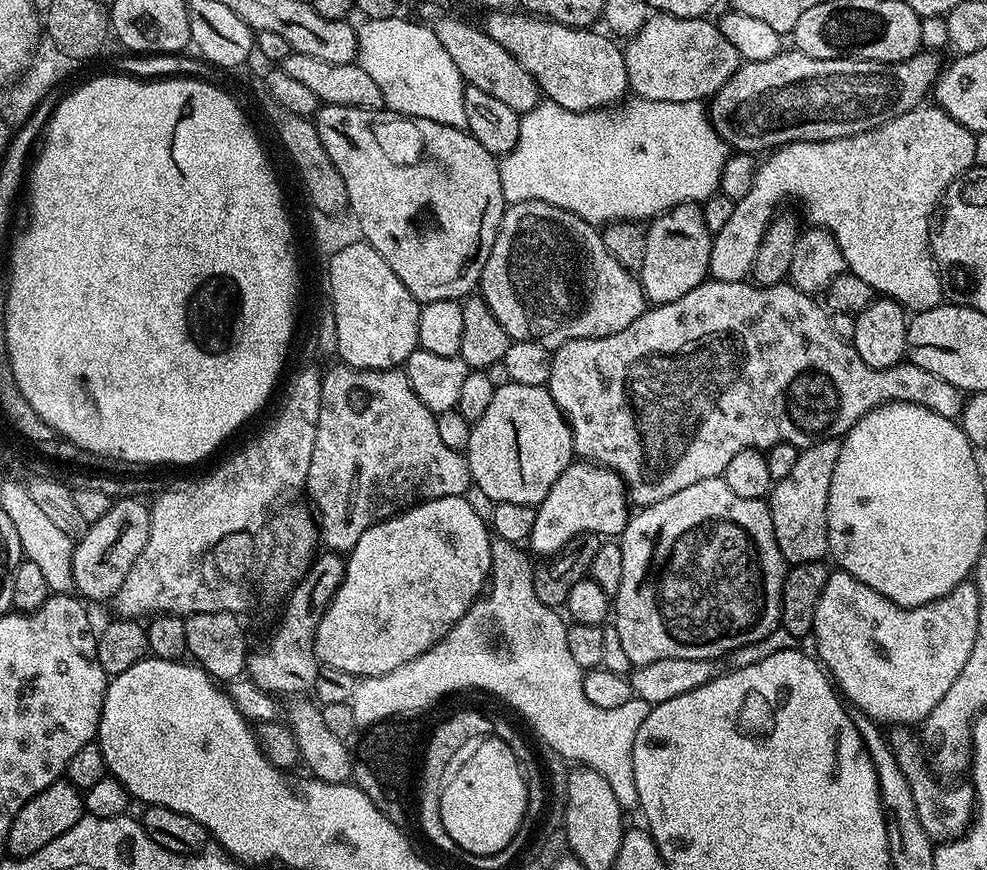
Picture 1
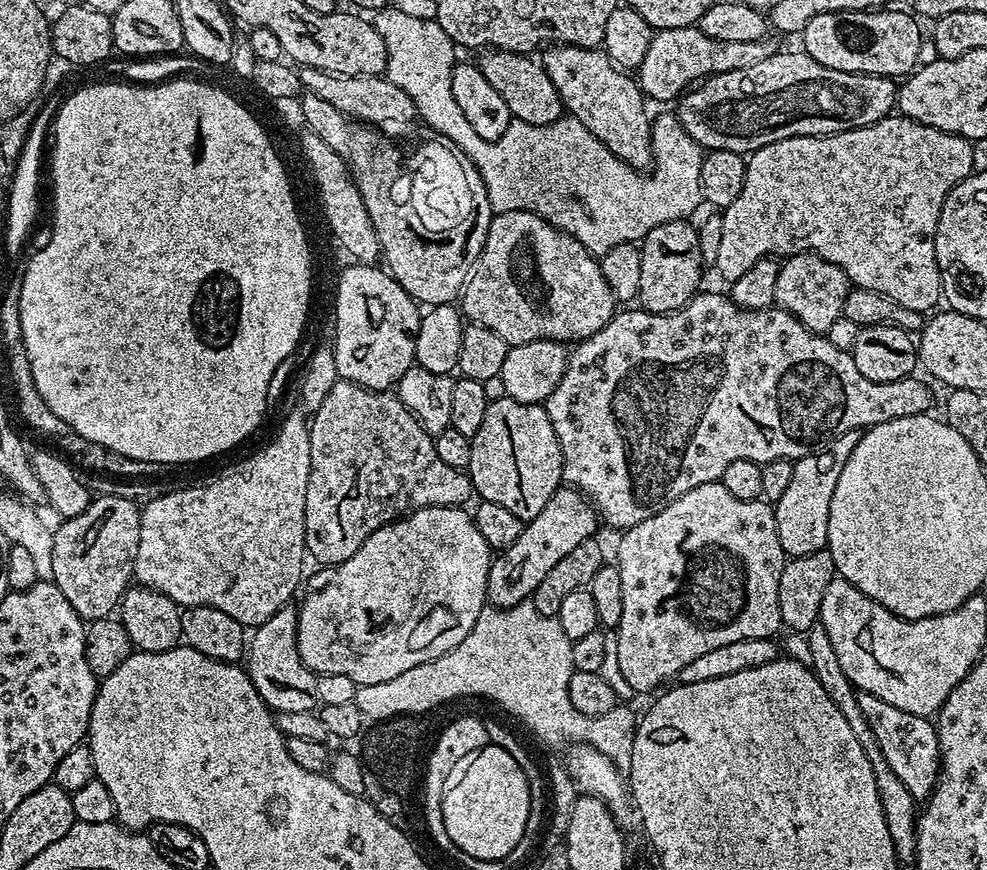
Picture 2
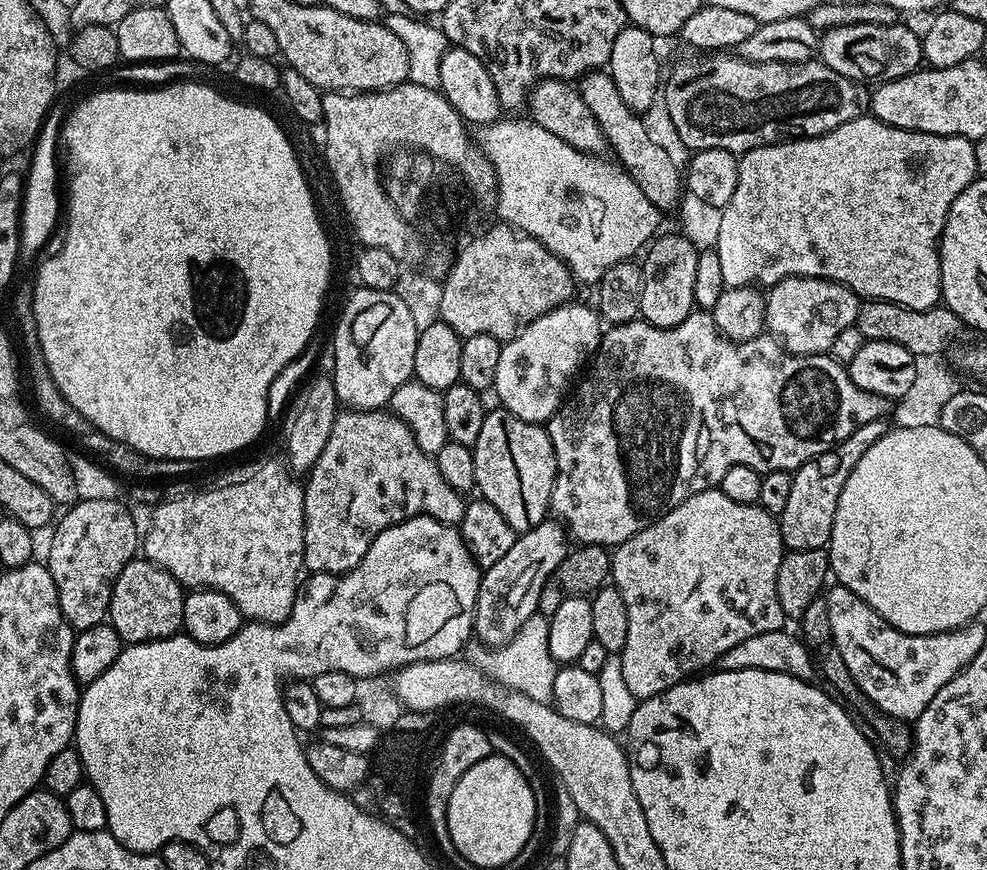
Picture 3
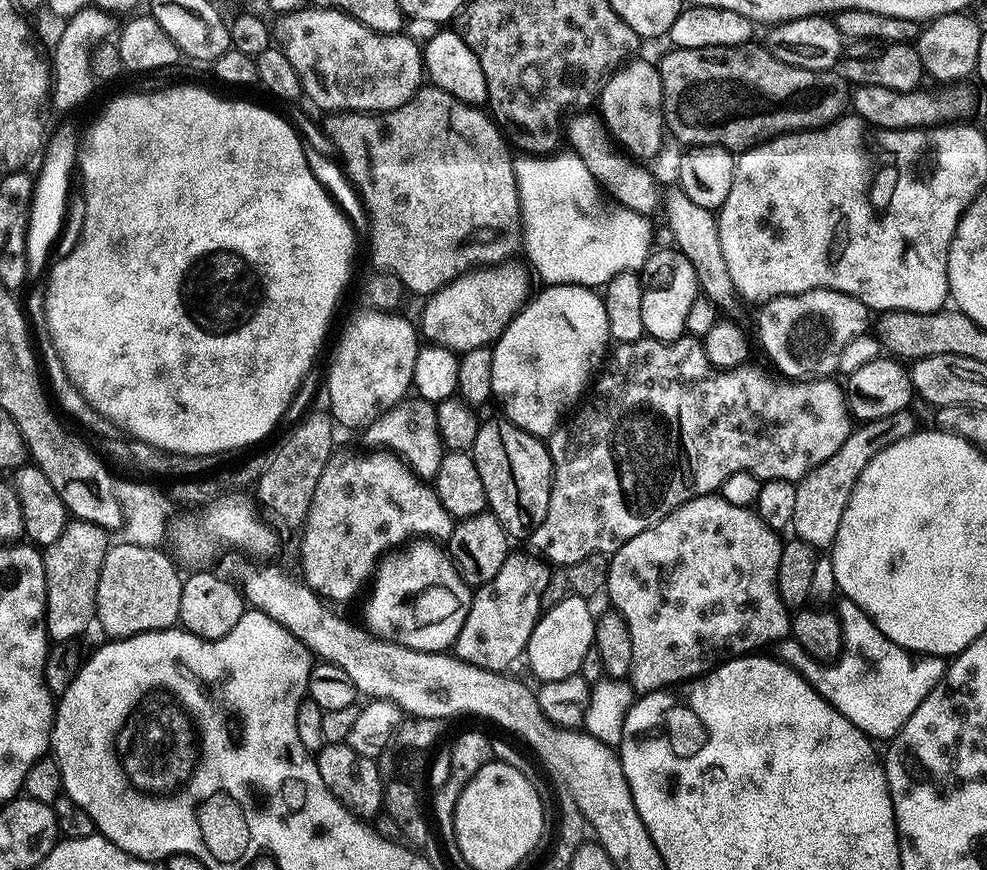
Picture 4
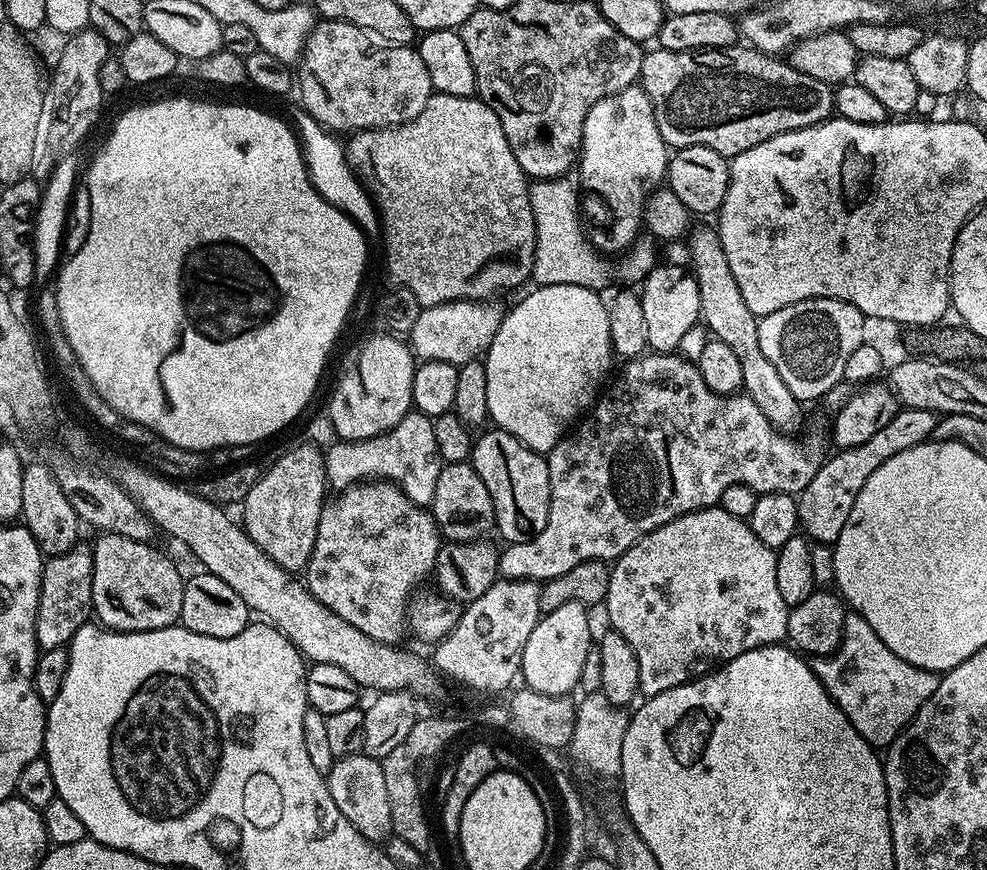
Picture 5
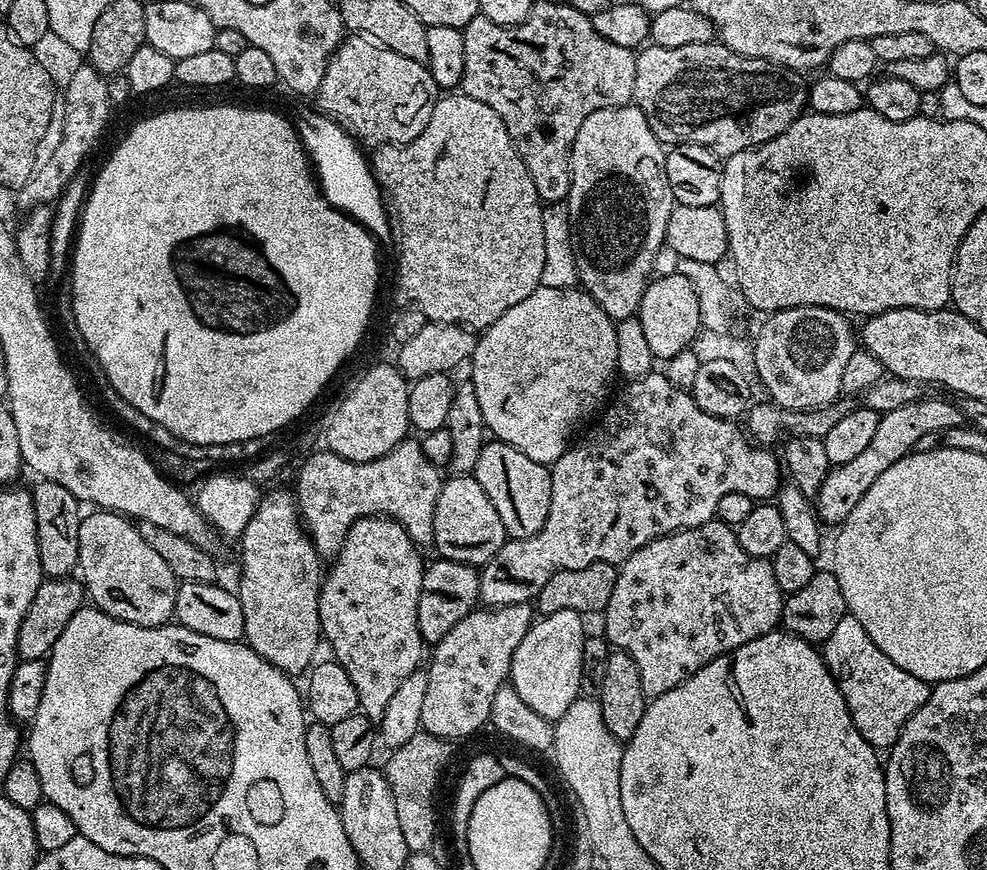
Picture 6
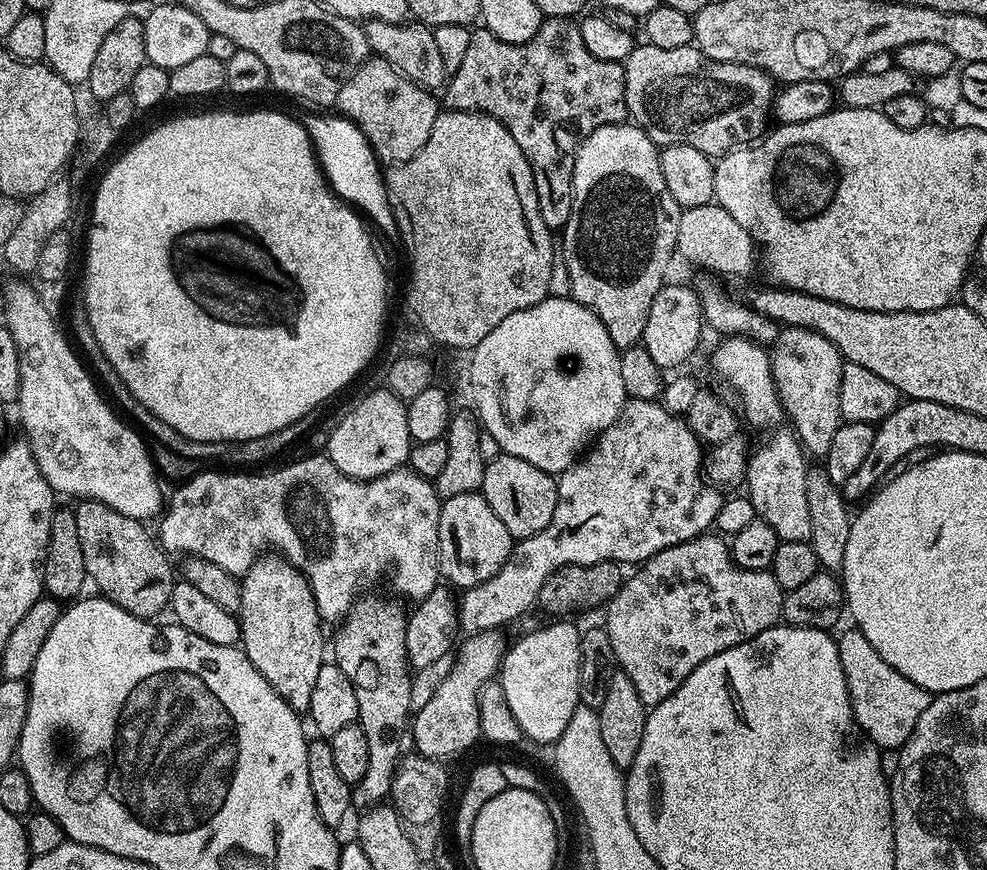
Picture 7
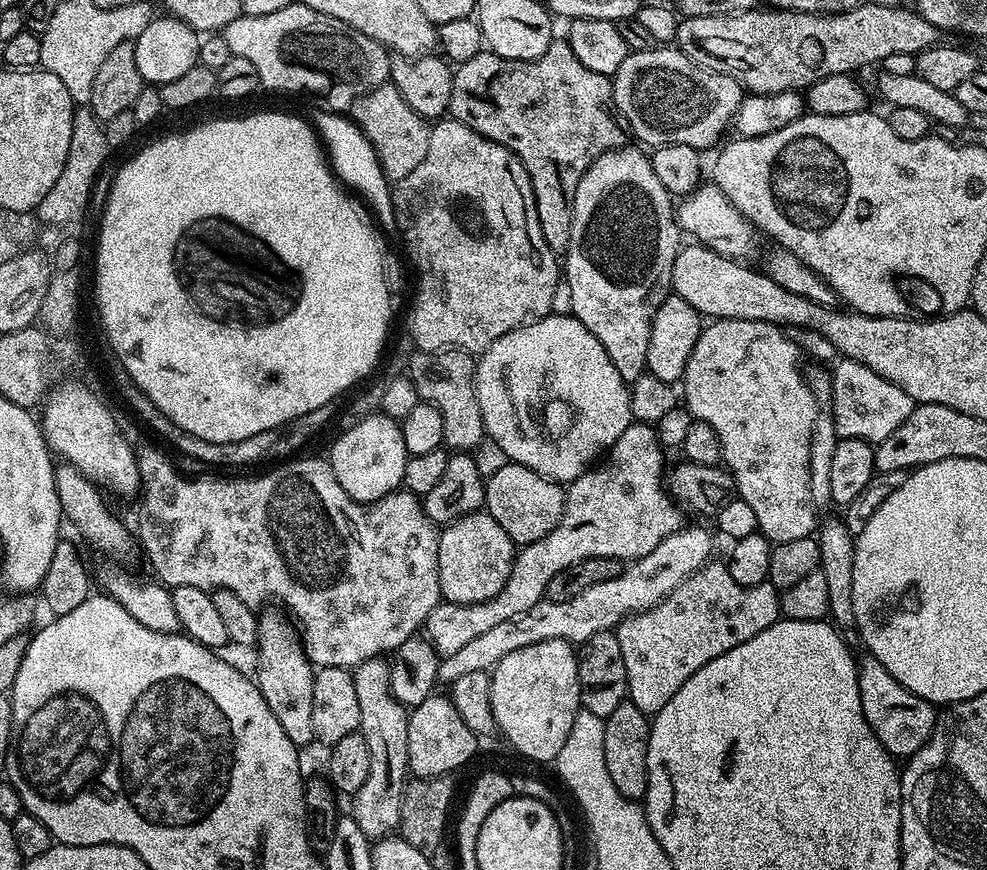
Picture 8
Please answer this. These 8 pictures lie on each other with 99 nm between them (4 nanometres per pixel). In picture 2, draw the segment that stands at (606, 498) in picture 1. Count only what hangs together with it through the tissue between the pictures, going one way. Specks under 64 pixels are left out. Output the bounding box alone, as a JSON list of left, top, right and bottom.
[488,486,598,608]

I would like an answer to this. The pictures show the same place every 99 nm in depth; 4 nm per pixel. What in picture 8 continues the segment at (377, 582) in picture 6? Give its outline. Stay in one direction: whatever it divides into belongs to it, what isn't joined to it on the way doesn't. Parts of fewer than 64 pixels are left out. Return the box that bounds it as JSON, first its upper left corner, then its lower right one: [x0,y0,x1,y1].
[350,658,410,841]

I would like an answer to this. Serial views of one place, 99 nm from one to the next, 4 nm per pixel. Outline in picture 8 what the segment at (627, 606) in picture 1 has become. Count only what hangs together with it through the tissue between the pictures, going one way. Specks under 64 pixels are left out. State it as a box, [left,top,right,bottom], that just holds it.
[614,562,781,718]

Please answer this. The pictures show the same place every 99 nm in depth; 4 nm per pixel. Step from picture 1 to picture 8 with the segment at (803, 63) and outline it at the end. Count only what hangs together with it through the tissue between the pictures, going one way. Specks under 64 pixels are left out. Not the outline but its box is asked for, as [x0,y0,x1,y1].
[611,46,746,150]

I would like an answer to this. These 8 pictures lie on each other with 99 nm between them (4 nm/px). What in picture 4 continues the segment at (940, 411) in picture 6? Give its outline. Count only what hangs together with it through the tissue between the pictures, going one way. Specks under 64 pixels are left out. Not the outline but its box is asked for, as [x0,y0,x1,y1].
[791,411,918,550]

